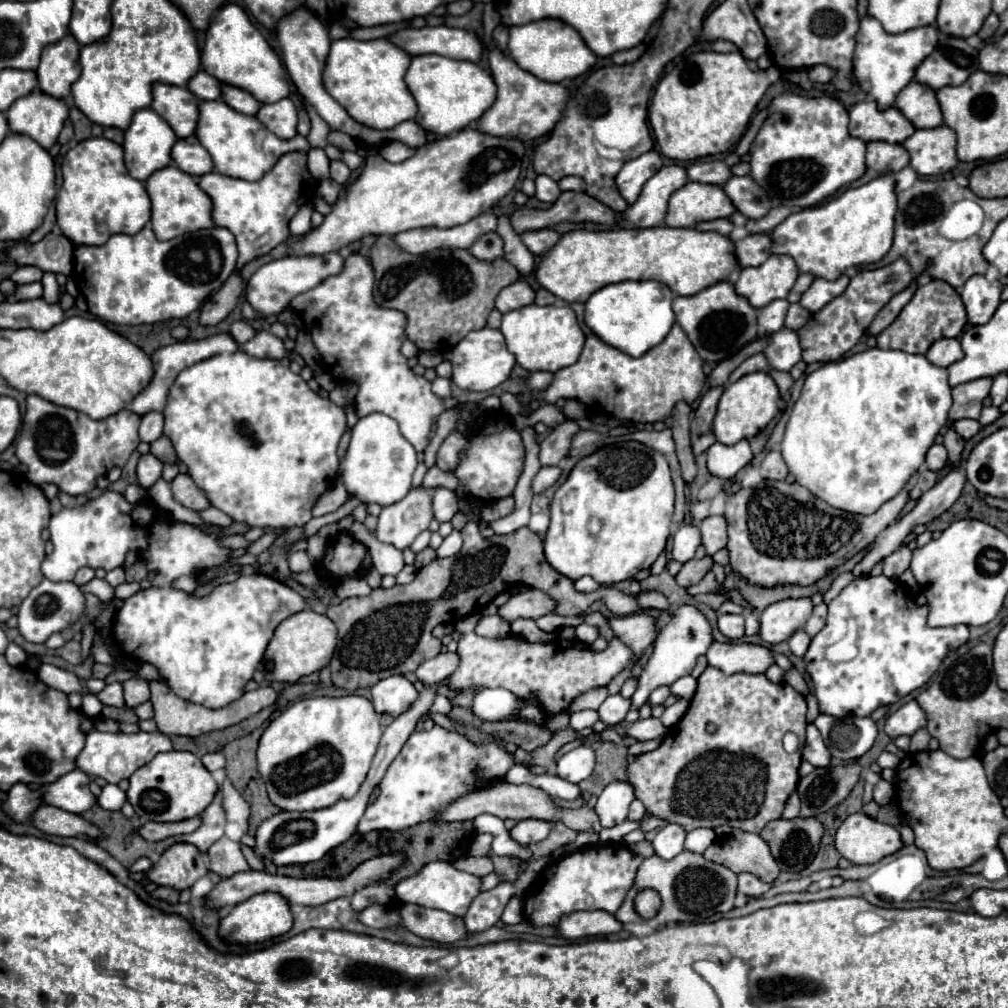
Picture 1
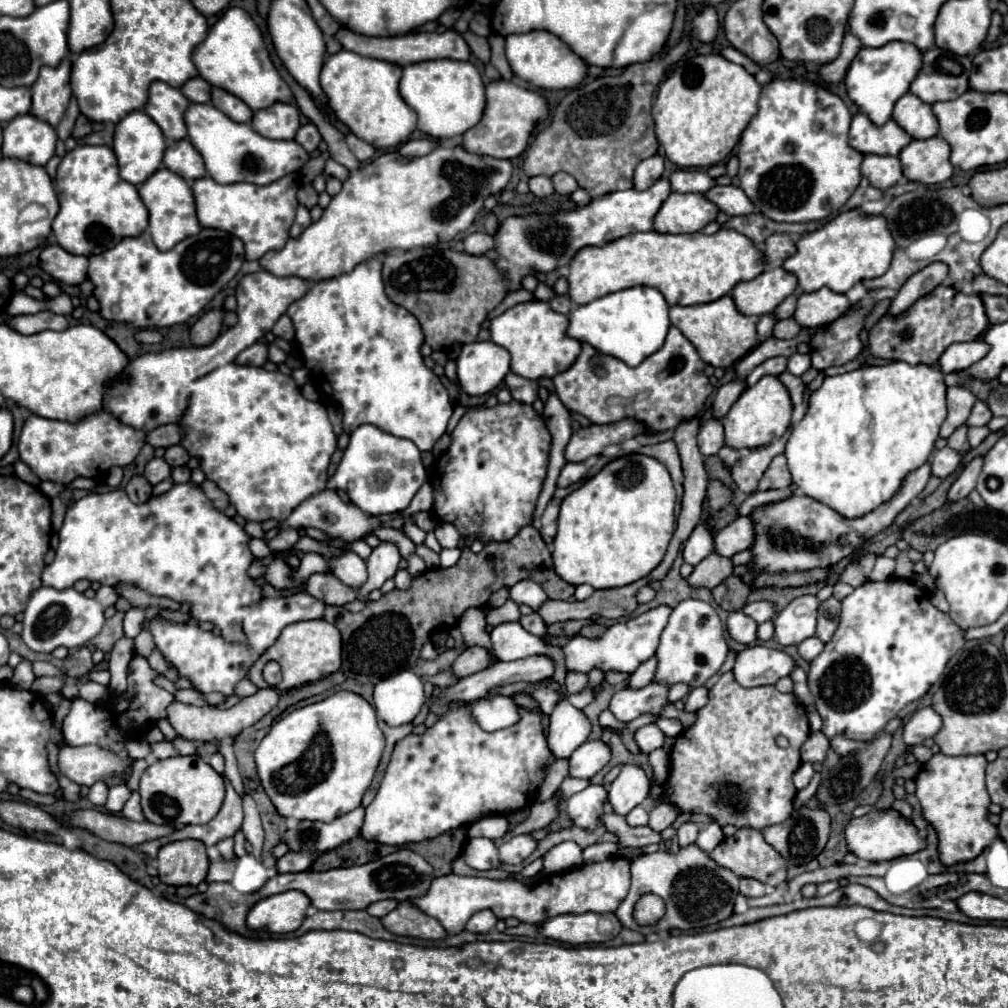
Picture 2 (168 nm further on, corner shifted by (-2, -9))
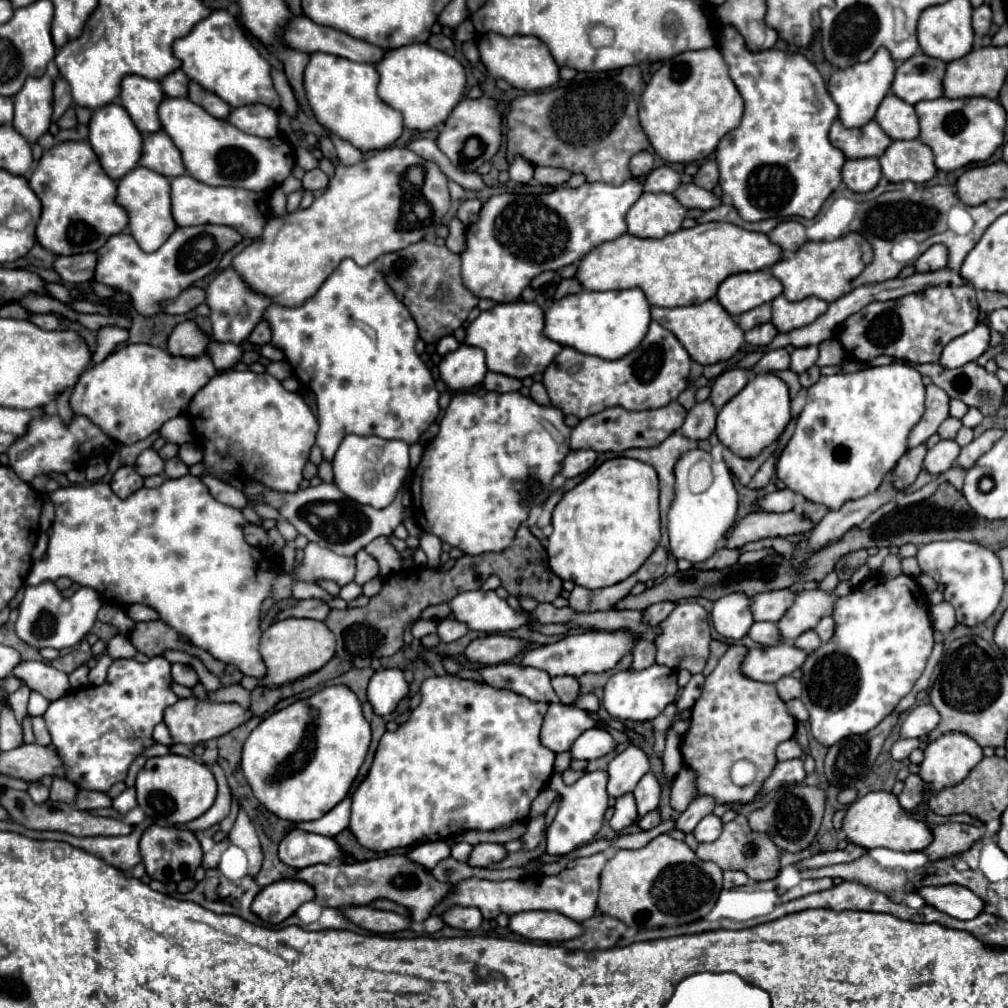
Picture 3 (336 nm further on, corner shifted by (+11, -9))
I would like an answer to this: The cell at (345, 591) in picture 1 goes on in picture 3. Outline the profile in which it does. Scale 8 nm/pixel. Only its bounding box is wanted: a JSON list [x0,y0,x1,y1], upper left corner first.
[354,551,380,585]

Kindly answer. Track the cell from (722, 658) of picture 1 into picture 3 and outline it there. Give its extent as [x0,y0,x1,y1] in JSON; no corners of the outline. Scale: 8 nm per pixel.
[740,643,808,683]

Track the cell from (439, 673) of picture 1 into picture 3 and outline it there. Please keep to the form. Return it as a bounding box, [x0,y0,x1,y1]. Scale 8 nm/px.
[466,635,526,665]

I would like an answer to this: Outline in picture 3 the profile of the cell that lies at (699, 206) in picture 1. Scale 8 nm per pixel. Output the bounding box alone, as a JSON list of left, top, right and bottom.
[628,193,688,239]

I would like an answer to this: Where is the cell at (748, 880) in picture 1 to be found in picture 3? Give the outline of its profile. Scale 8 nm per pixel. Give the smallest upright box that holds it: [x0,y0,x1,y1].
[724,871,748,889]

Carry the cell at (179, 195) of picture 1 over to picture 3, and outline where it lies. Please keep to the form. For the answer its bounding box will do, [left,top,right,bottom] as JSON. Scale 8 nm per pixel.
[116,165,176,251]

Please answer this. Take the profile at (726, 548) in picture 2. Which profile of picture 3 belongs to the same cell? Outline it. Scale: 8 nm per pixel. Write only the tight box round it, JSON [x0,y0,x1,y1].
[724,511,812,549]

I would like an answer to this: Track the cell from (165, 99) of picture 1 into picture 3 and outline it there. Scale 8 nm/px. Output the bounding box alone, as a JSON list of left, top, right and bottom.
[120,75,164,135]

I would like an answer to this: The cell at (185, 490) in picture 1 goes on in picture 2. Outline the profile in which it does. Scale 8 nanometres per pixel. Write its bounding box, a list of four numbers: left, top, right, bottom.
[201,481,229,509]

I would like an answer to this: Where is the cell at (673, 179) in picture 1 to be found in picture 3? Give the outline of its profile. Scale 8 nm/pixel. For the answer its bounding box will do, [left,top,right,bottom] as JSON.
[462,179,644,303]

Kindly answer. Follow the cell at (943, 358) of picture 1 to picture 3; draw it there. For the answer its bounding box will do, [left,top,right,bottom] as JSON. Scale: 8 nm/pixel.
[940,323,990,369]

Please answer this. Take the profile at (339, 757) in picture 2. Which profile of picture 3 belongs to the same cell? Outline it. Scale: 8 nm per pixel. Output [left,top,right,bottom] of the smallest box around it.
[242,685,370,821]

